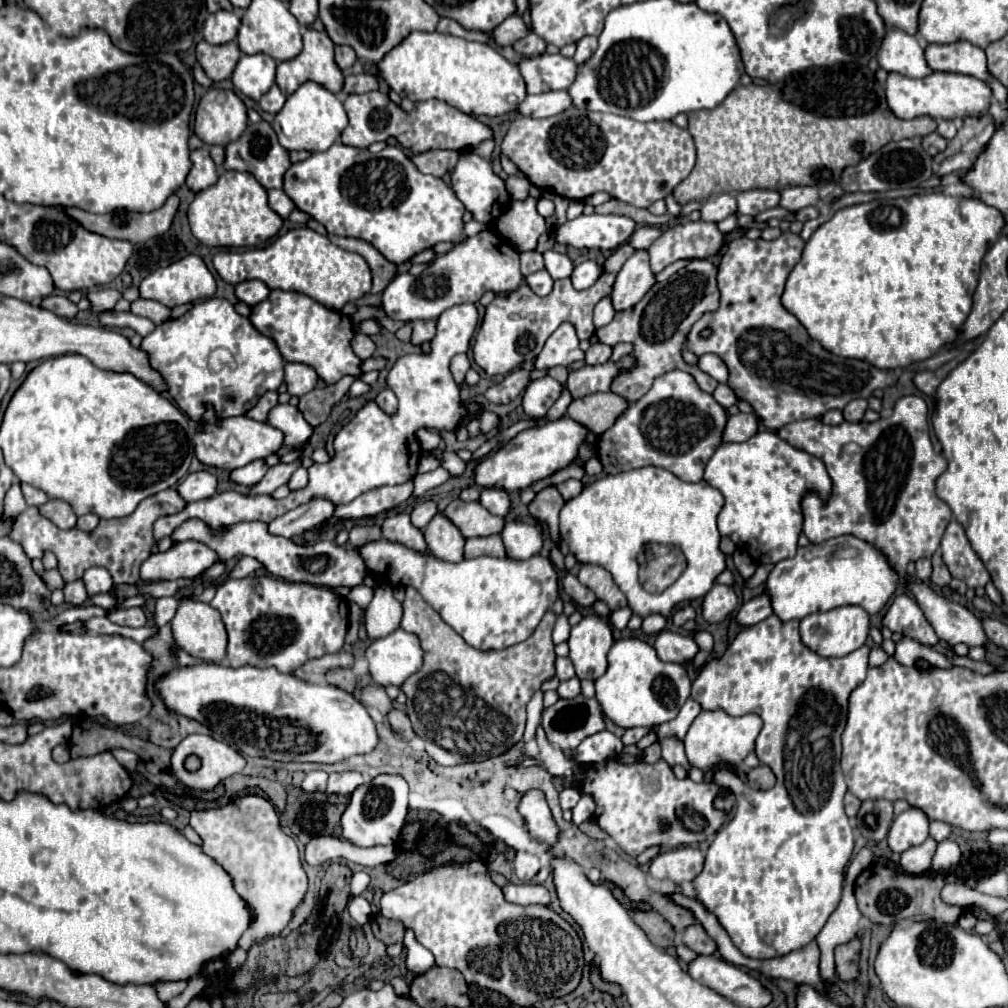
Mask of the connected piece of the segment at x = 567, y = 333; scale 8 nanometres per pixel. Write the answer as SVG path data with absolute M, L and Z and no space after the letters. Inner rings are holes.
M561 324L545 342L535 360L535 368L545 370L551 366L569 366L577 360L583 360L583 350L579 348L575 328L571 324Z

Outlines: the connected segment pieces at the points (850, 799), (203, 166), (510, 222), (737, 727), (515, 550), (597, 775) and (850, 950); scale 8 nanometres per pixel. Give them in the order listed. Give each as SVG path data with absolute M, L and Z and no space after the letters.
M847 792L847 794L845 794L845 812L847 812L849 818L855 818L859 806L861 806L861 800L859 800L857 796L853 796L851 792Z
M203 146L199 150L193 150L191 152L191 162L193 162L193 168L187 176L187 186L193 190L193 192L201 192L209 186L213 186L217 182L217 166L215 162L211 160L211 154L209 154L209 148Z
M531 196L523 202L513 200L503 216L499 216L495 222L497 232L507 238L519 252L535 250L539 236L547 232L547 222L543 216L539 216L535 204L537 200Z
M703 710L689 726L689 732L683 740L687 760L691 766L703 772L713 772L717 768L739 768L743 760L747 758L747 754L755 750L755 740L761 732L761 726L763 722L757 714L735 718L735 716L725 714L723 710L715 710L715 712Z
M507 520L505 528L501 532L501 538L505 544L507 556L515 558L515 560L527 560L541 550L539 530L535 526L523 524L523 522Z
M615 758L593 764L593 770L585 770L579 790L595 796L597 824L629 856L637 856L649 846L677 848L683 844L703 844L725 826L729 816L727 810L719 810L713 804L727 788L715 782L697 784L693 780L677 780L663 758L655 764L637 760L623 766Z
M855 936L853 940L839 944L835 948L835 968L837 976L843 982L855 982L859 978L859 954L861 954L861 938Z

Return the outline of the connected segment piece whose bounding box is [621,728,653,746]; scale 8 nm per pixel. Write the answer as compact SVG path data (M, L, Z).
M629 728L621 740L623 740L625 746L629 746L629 744L637 744L637 742L639 742L645 734L649 734L651 730L653 730L653 728L649 728L649 730L647 730L647 728Z

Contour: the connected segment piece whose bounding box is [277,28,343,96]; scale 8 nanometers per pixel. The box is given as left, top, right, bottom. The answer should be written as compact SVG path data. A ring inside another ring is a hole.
M307 28L303 32L301 54L291 58L291 60L285 60L285 62L277 64L277 86L281 88L281 92L285 96L291 96L307 80L313 80L313 82L325 86L333 94L337 94L343 88L343 72L339 70L339 66L333 60L333 42L327 36L327 32L319 32L319 30L313 30L313 28Z

